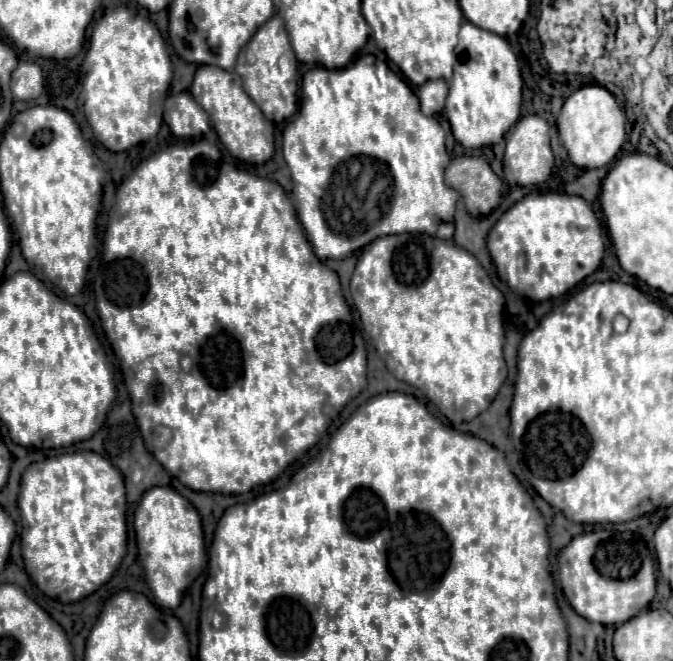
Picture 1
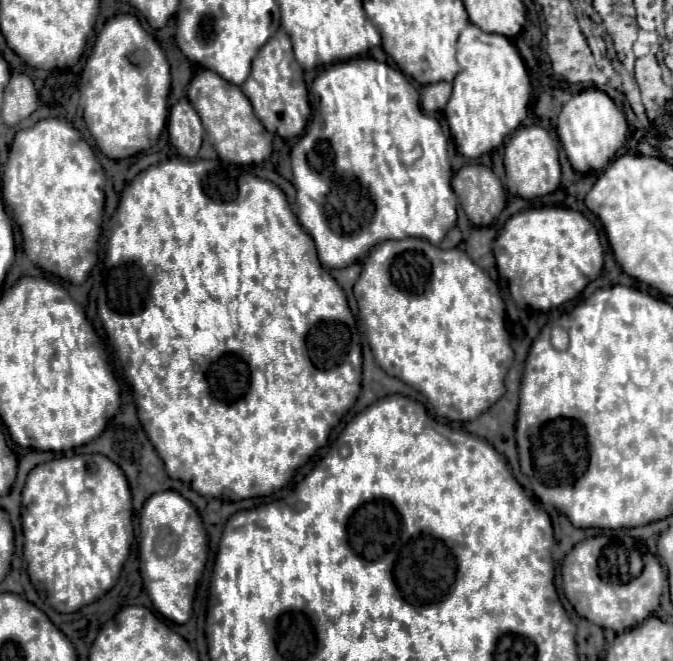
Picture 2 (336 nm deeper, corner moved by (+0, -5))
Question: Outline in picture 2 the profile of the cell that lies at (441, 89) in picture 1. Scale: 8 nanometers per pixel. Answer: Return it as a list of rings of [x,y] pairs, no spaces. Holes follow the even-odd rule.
[[[436,82],[436,84],[428,84],[422,88],[422,108],[426,112],[440,112],[444,110],[448,98],[450,98],[450,92],[452,92],[452,84],[450,82]]]

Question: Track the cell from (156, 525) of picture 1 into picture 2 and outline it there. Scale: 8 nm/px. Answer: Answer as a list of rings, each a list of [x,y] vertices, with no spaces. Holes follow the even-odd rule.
[[[176,490],[152,494],[140,516],[140,574],[154,608],[168,620],[184,624],[192,614],[198,580],[208,558],[208,536],[196,508]]]

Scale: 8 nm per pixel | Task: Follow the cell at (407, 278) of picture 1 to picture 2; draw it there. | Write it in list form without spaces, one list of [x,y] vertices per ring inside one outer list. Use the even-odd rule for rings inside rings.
[[[422,238],[376,244],[362,264],[362,274],[354,284],[354,296],[378,366],[424,394],[438,416],[458,422],[476,420],[500,400],[506,372],[514,360],[504,326],[504,300],[498,294],[498,286],[464,250],[442,250]]]

